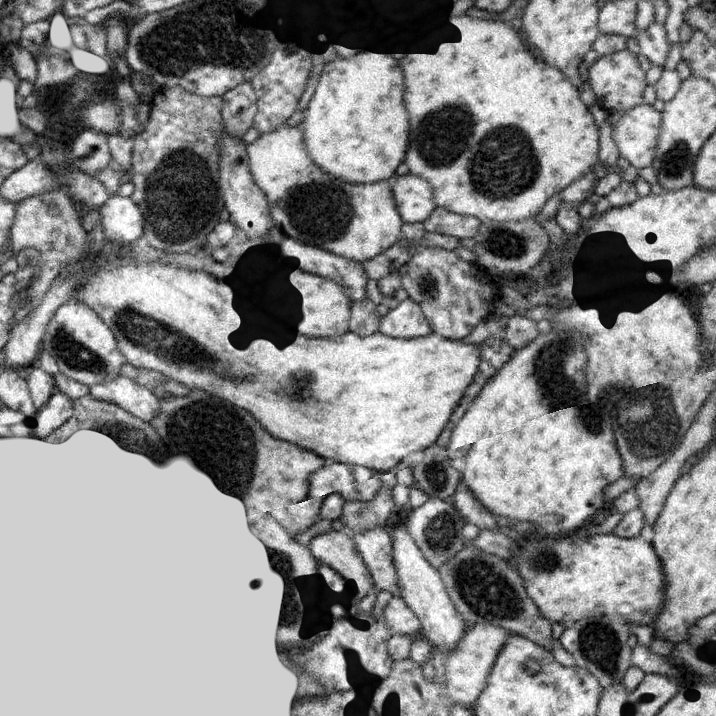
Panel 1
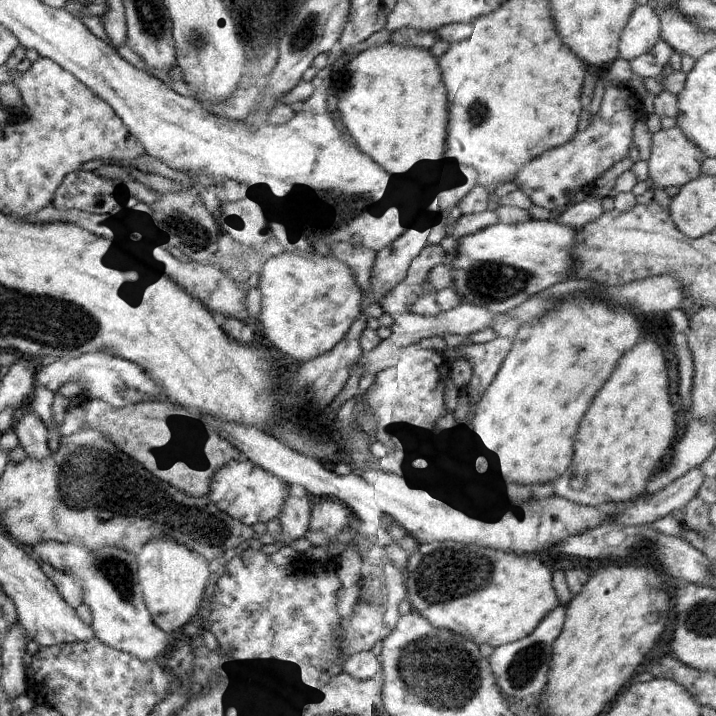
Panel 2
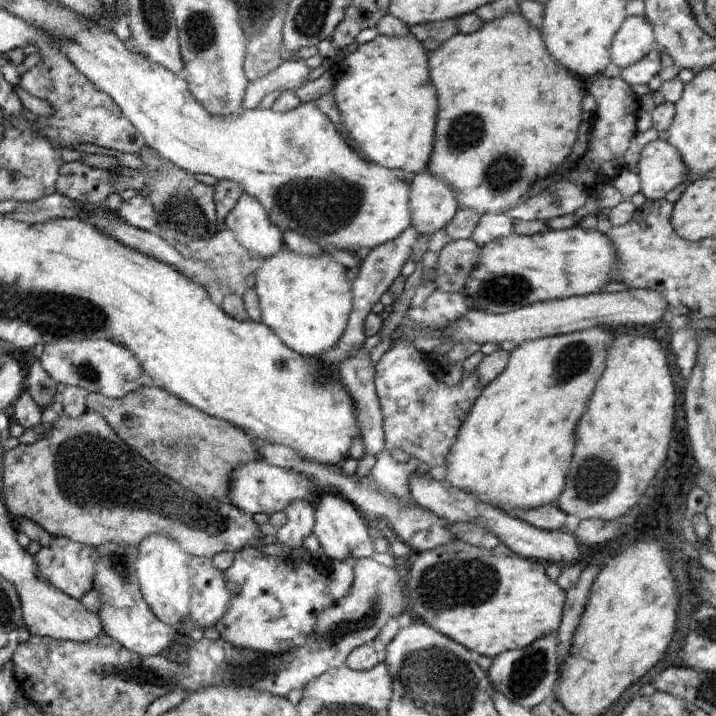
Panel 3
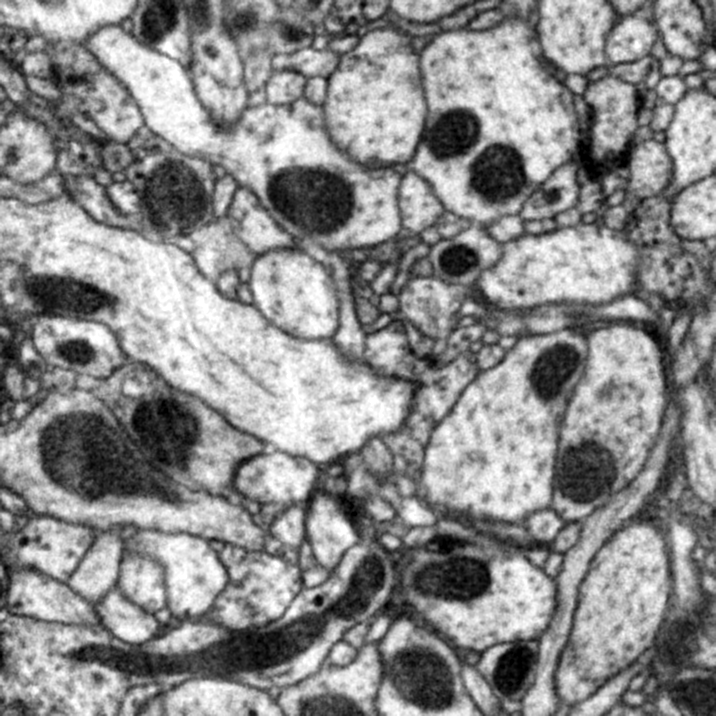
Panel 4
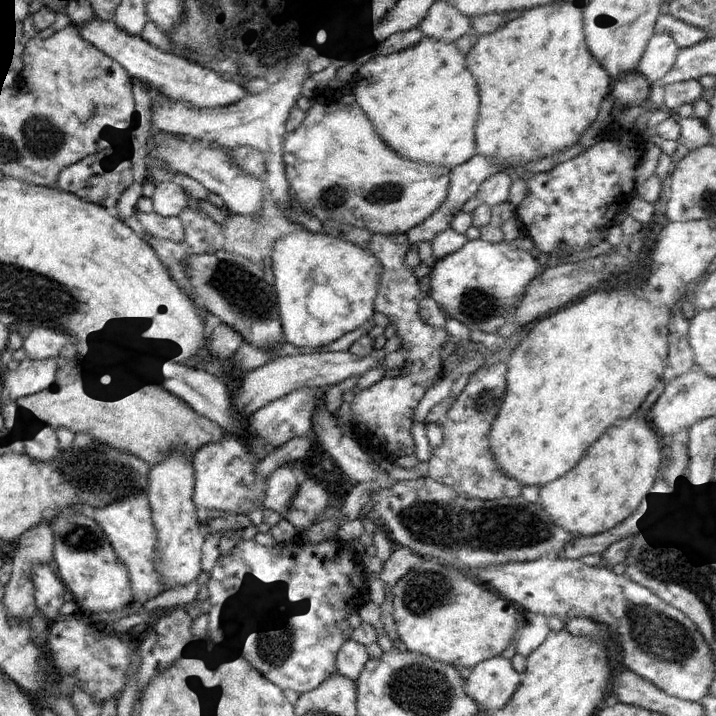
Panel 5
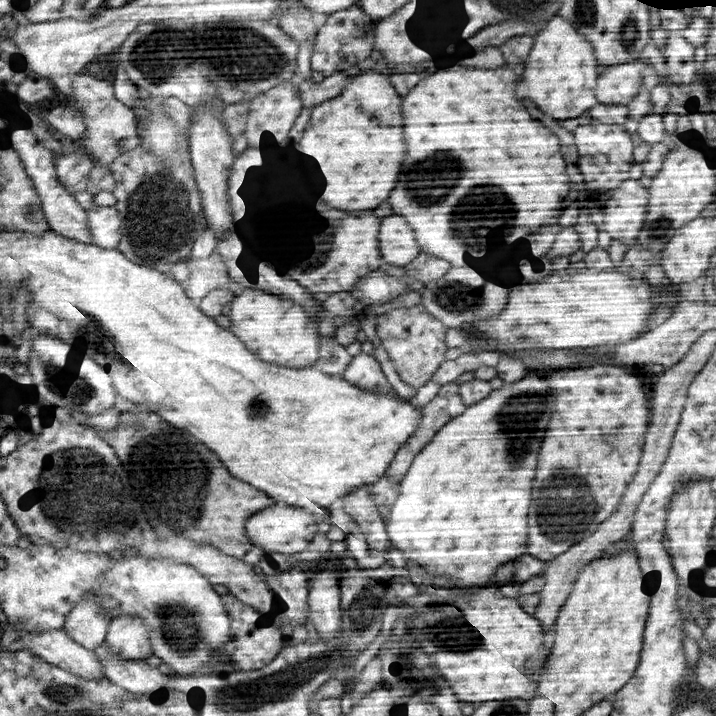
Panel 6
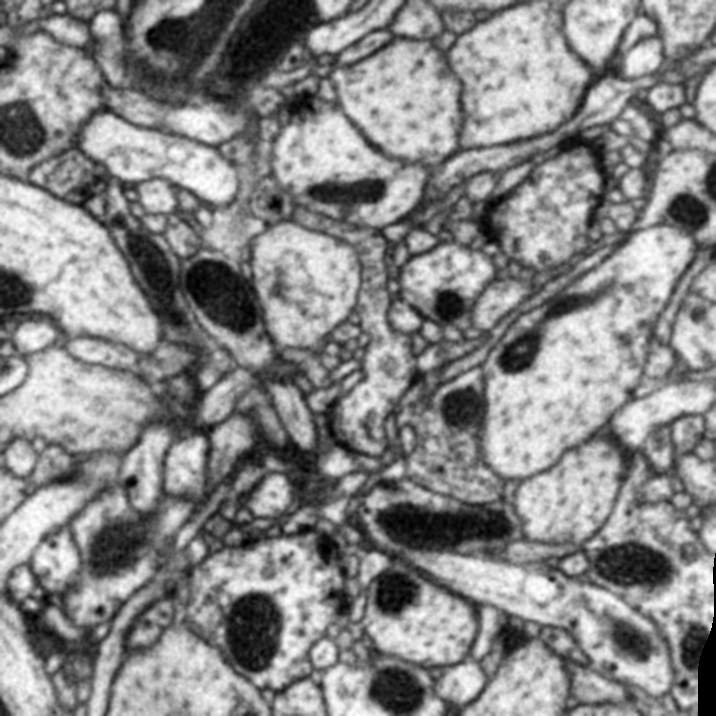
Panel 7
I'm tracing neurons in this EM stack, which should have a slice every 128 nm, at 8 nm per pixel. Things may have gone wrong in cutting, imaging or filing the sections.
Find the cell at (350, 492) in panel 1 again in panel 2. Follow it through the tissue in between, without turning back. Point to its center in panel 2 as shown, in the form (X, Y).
(248, 493)

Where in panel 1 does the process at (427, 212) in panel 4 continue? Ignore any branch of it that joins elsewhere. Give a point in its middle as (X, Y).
(414, 198)

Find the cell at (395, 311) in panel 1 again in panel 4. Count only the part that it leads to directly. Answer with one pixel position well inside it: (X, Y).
(435, 392)

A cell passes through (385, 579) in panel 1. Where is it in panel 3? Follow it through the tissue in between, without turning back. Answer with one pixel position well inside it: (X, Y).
(299, 515)

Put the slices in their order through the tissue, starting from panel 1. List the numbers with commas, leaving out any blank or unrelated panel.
1, 6, 4, 3, 2, 5, 7

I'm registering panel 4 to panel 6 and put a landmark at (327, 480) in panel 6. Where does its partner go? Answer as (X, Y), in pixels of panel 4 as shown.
(348, 447)

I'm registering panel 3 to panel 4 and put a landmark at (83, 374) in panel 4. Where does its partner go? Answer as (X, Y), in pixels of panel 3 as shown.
(91, 392)

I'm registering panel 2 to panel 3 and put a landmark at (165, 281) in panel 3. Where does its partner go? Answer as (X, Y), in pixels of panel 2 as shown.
(164, 290)

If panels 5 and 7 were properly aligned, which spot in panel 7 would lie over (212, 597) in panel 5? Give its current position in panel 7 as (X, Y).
(182, 595)

